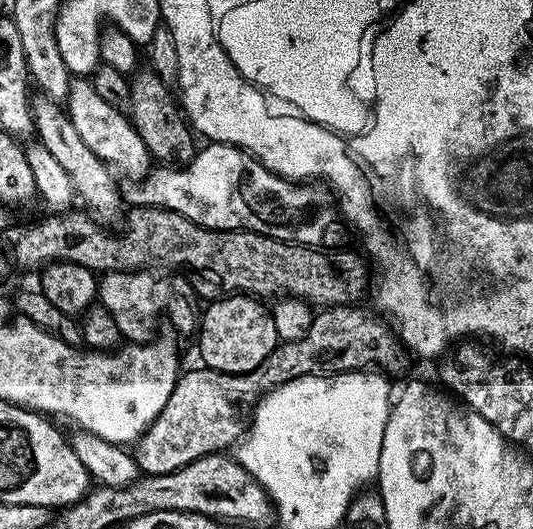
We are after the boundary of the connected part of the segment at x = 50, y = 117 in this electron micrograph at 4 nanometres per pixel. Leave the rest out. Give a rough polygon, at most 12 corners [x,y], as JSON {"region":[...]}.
{"region":[[32,100],[37,139],[71,178],[75,195],[111,224],[124,202],[111,169],[67,111]]}

